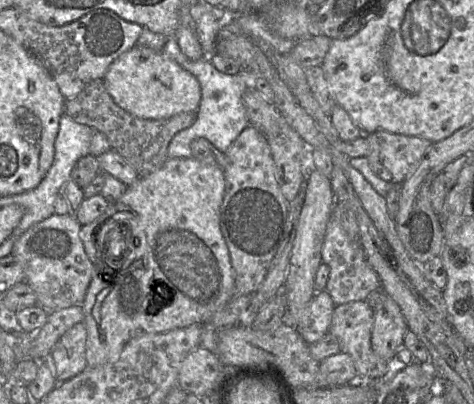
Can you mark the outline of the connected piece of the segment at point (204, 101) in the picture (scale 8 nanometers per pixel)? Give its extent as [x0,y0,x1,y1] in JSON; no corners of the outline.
[162,37,254,158]

